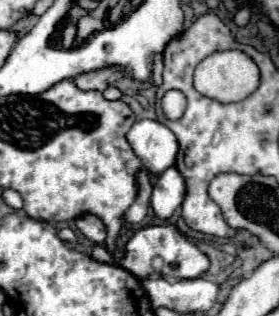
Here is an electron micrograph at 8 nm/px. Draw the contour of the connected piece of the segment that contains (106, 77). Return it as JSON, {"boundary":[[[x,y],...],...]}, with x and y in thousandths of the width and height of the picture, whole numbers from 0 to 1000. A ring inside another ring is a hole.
{"boundary":[[[373,212],[373,218],[351,218],[351,225],[323,225],[323,231],[280,237],[265,250],[265,263],[287,282],[301,282],[301,288],[323,288],[323,282],[373,288],[380,275],[409,269],[437,244],[444,244],[444,218],[437,212]]]}

